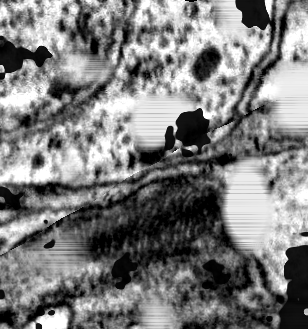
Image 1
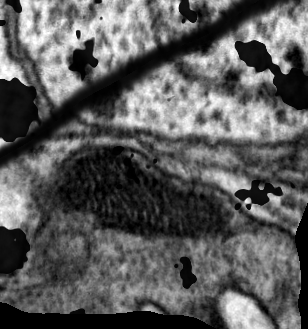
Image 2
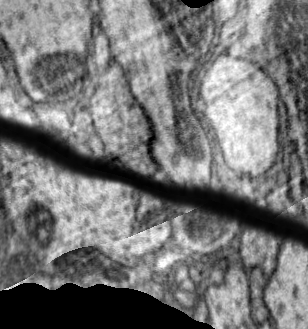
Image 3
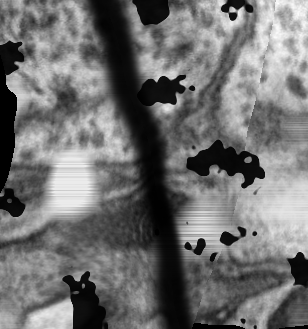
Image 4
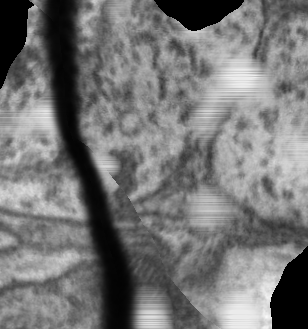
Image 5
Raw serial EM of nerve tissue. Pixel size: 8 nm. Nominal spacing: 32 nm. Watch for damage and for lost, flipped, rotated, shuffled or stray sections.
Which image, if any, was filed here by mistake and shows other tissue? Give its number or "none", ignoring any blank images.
3

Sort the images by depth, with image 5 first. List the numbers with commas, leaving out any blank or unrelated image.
5, 4, 2, 1

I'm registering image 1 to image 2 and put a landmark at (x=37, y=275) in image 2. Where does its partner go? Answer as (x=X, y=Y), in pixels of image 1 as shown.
(x=254, y=299)

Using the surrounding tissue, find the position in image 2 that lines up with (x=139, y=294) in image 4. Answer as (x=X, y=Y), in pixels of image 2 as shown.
(x=175, y=288)

